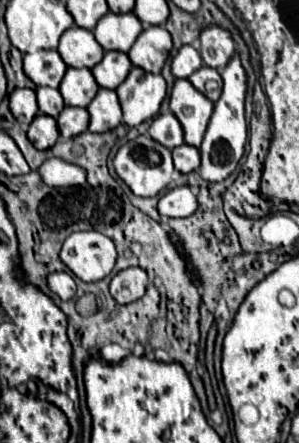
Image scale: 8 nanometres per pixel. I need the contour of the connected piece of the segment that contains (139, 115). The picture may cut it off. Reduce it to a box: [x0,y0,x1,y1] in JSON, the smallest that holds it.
[116,67,166,127]

